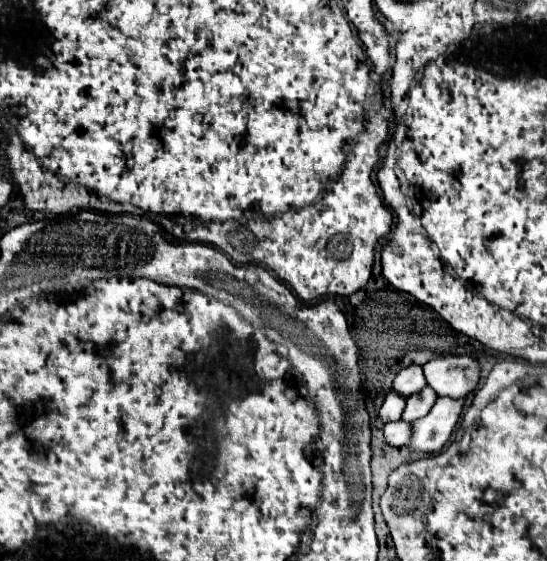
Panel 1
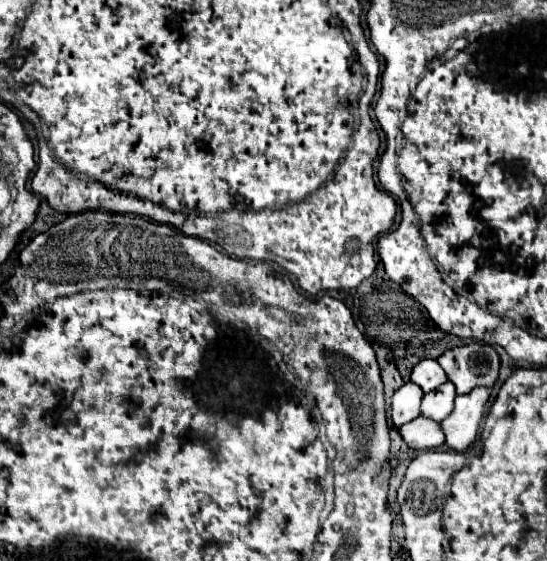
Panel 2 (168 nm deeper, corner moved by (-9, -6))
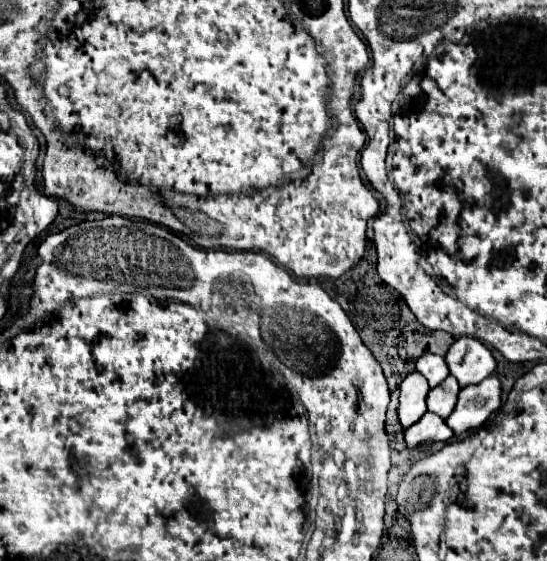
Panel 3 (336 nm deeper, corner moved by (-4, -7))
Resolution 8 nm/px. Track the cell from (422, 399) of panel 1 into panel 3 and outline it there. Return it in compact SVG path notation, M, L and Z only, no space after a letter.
M448 375L438 387L430 389L428 399L426 399L428 411L432 411L432 413L436 413L436 415L440 415L440 417L446 419L452 413L454 405L456 405L458 391L460 391L460 385L458 385L456 377Z

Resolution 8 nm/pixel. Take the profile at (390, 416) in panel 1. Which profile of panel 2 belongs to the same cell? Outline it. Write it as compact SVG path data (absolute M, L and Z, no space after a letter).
M407 382L393 394L393 424L399 428L411 420L415 420L419 412L423 392L417 388L417 384Z

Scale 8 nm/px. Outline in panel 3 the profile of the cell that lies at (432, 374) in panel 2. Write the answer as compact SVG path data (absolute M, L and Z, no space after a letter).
M422 355L416 361L416 371L420 371L428 379L430 387L440 385L450 375L448 365L446 365L444 357L440 357L440 355Z

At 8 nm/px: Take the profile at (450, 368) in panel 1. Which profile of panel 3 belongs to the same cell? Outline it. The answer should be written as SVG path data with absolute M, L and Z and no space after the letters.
M472 337L456 339L446 353L446 363L450 373L458 379L462 387L484 381L496 369L496 359L492 351L482 341Z

